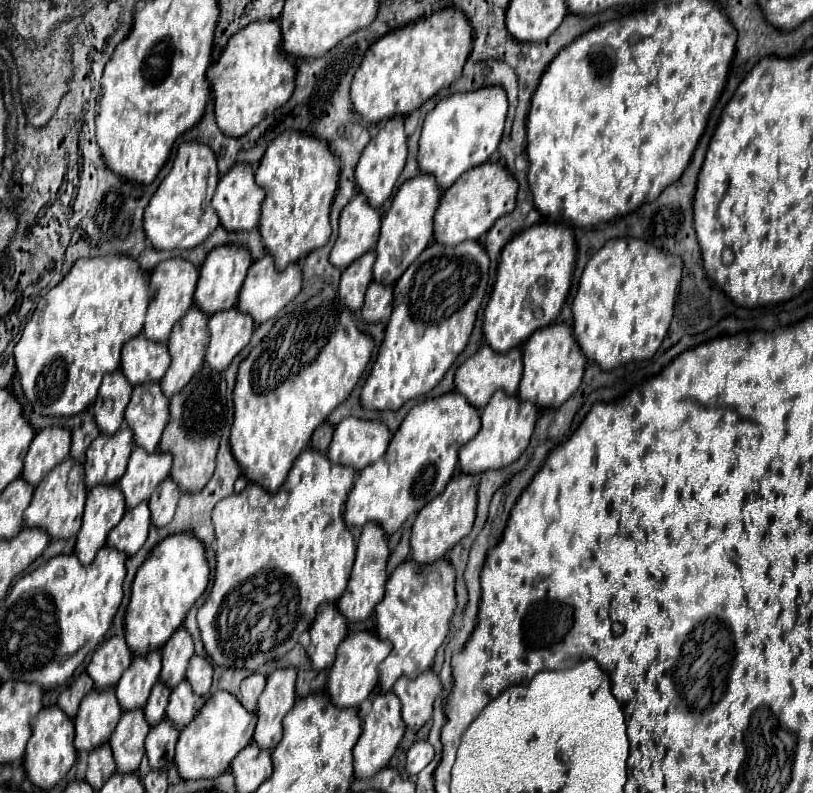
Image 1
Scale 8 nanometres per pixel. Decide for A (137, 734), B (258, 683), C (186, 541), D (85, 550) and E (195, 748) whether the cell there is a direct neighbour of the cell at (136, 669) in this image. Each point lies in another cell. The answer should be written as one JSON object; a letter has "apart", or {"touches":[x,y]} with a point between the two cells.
{"A":{"touches":[132,709]},"B":"apart","C":{"touches":[146,653]},"D":"apart","E":"apart"}

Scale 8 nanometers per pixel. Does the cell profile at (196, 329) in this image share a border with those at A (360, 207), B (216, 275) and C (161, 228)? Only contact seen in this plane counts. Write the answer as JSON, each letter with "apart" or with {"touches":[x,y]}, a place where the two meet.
{"A":"apart","B":{"touches":[201,310]},"C":"apart"}

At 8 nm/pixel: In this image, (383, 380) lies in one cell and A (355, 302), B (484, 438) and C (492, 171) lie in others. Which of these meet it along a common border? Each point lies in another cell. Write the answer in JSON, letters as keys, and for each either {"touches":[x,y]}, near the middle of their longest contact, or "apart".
{"A":"apart","B":"apart","C":{"touches":[454,245]}}

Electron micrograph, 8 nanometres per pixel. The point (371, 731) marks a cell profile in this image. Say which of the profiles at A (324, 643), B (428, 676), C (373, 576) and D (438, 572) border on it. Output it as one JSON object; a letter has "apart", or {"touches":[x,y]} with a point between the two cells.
{"A":"apart","B":{"touches":[400,708]},"C":"apart","D":{"touches":[384,692]}}

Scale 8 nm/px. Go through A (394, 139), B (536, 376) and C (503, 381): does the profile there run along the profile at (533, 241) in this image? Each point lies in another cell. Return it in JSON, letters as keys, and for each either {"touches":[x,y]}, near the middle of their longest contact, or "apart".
{"A":"apart","B":{"touches":[538,329]},"C":{"touches":[497,351]}}

